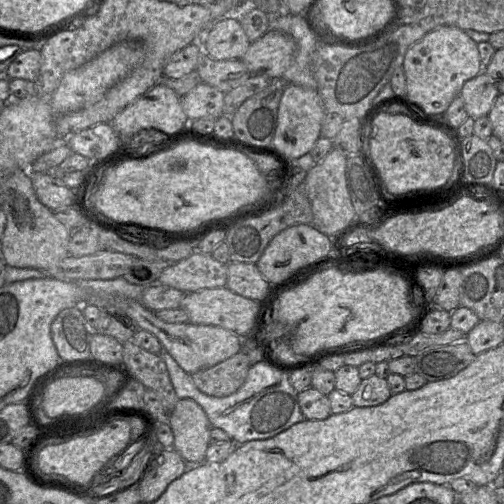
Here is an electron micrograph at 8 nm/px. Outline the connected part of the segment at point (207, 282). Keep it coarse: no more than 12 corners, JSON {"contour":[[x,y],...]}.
{"contour":[[195,250],[158,283],[184,293],[226,287],[227,265]]}

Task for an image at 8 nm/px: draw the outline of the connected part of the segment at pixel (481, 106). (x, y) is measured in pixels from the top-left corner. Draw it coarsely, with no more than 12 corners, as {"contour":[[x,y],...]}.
{"contour":[[482,71],[459,95],[469,117],[488,116],[500,92]]}

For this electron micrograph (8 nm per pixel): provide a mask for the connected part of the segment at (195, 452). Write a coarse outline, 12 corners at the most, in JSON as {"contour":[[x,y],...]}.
{"contour":[[180,399],[166,420],[188,467],[205,462],[212,426]]}

